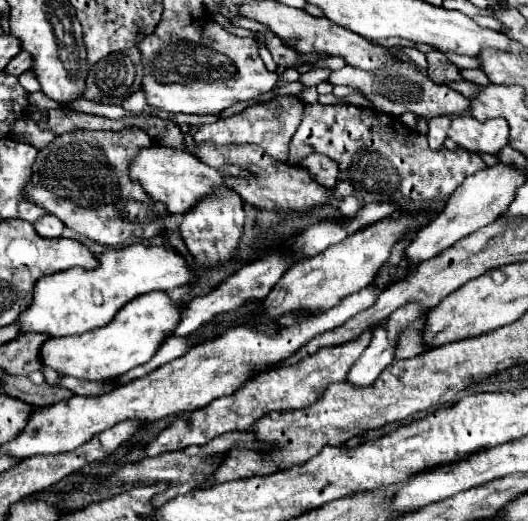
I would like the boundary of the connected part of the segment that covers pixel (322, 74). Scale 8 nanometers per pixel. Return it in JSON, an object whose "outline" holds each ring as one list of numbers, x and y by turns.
{"outline":[[328,68,325,69,313,69,308,73,301,75,299,81,301,81,305,86,317,86,323,81,326,81,331,73]]}

